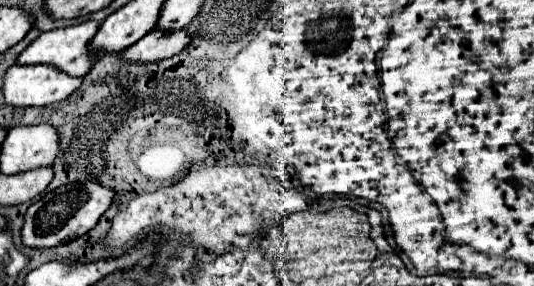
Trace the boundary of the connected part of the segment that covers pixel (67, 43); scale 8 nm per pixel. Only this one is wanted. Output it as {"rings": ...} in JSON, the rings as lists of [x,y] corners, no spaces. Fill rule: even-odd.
{"rings":[[[83,21],[79,25],[71,25],[71,27],[61,27],[61,29],[53,29],[47,33],[41,33],[17,59],[19,65],[37,65],[37,63],[45,63],[45,65],[55,65],[59,69],[65,69],[65,73],[73,75],[73,77],[85,77],[91,67],[95,65],[95,61],[101,57],[99,53],[91,53],[89,49],[89,41],[95,37],[99,29],[99,21]]]}

